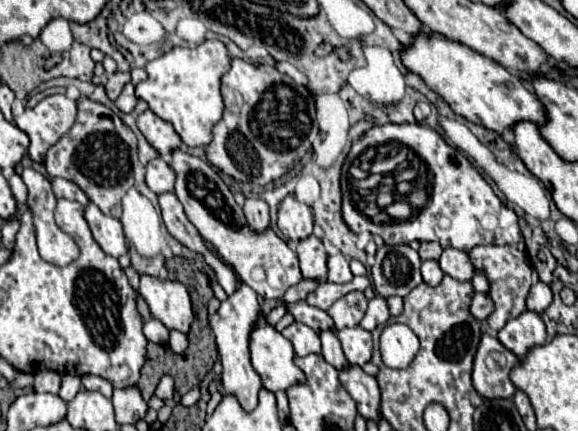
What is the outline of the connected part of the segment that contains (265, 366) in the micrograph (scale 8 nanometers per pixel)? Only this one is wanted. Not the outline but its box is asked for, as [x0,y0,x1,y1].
[250,317,306,391]

